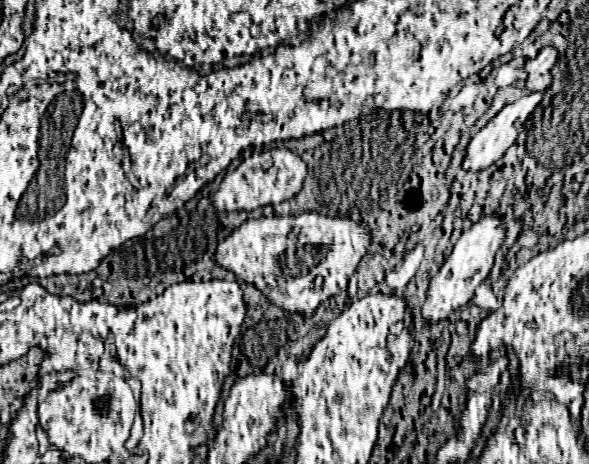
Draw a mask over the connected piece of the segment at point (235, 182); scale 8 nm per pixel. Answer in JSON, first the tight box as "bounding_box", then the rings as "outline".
{"bounding_box":[213,147,307,212],"outline":[[[274,147],[261,153],[253,153],[243,158],[233,172],[225,174],[225,178],[221,180],[221,184],[213,194],[213,206],[225,212],[231,212],[231,210],[251,212],[259,206],[281,204],[283,200],[289,200],[295,194],[299,194],[305,176],[307,176],[305,162],[291,150]]]}

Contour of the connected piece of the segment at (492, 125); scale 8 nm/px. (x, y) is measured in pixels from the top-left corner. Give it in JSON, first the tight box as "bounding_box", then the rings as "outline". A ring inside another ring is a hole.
{"bounding_box":[463,92,545,172],"outline":[[[533,92],[533,94],[525,94],[521,100],[517,100],[517,102],[513,102],[513,104],[507,104],[493,120],[489,120],[473,138],[471,138],[471,142],[467,144],[467,154],[465,154],[465,158],[463,158],[463,170],[467,170],[467,172],[479,172],[479,170],[483,170],[483,168],[487,168],[487,166],[491,166],[493,162],[497,162],[503,154],[505,154],[505,150],[515,142],[515,138],[517,138],[517,134],[523,130],[523,124],[525,124],[525,120],[527,120],[527,116],[535,110],[535,106],[543,100],[543,94],[545,92]]]}

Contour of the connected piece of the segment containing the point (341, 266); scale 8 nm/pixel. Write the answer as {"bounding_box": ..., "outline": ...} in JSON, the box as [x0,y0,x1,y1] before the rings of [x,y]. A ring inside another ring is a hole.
{"bounding_box":[211,212,371,318],"outline":[[[313,212],[287,216],[287,218],[261,216],[261,218],[243,222],[227,238],[223,238],[217,244],[217,250],[211,256],[211,260],[219,264],[221,268],[233,272],[239,280],[253,284],[257,290],[261,290],[261,294],[271,304],[287,312],[297,312],[303,318],[311,318],[317,306],[323,300],[335,296],[345,284],[345,280],[349,280],[349,276],[355,272],[359,260],[367,252],[369,240],[371,240],[371,234],[361,224],[355,224],[349,218],[329,218],[329,216],[321,216]]]}

